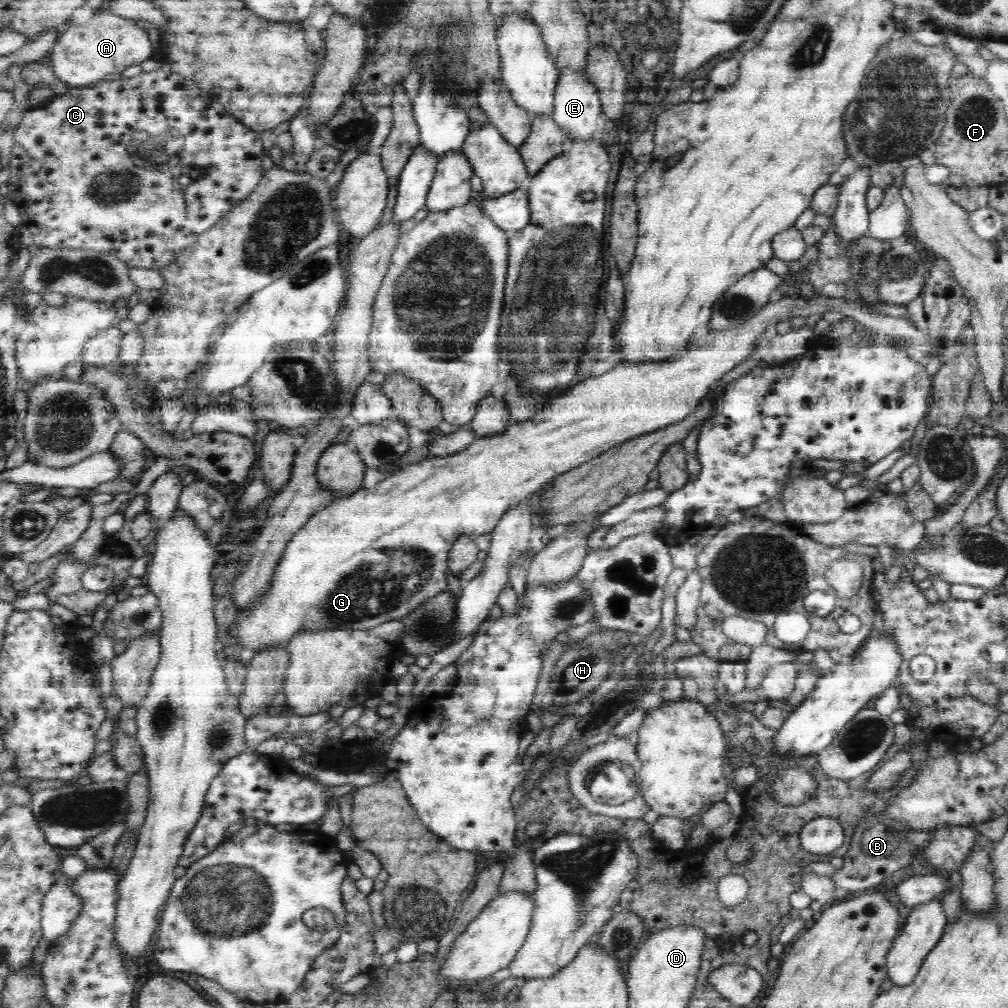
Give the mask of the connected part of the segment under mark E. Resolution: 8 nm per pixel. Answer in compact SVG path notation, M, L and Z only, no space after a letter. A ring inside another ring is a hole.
M568 67L558 70L553 103L554 123L562 127L563 132L566 132L569 138L574 138L574 135L580 135L581 138L590 138L590 135L596 132L596 120L599 119L598 116L602 111L601 100L598 96L598 89L594 87L593 82L590 82L590 76L586 73L585 68L576 70Z

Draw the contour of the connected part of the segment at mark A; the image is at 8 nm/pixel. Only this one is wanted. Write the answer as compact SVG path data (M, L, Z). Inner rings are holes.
M109 10L94 12L85 24L66 24L66 30L57 37L51 48L49 62L58 80L69 87L89 86L106 74L122 72L127 66L153 58L148 33L136 21L118 16Z

